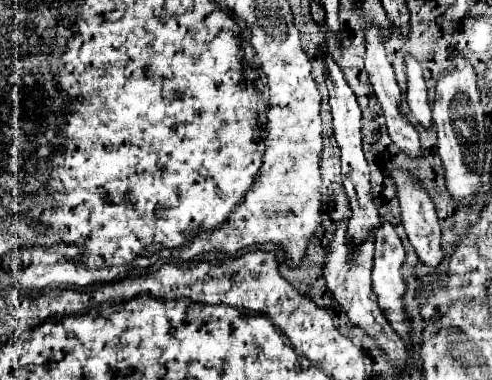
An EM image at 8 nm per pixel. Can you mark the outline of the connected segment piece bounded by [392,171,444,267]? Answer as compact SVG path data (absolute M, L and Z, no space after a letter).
M396 171L392 175L396 187L398 187L398 201L400 201L400 207L402 207L402 225L408 233L408 239L412 243L412 247L416 249L418 253L418 259L428 265L428 267L438 267L444 259L444 253L442 253L442 245L440 245L440 225L438 225L438 217L436 217L436 211L434 211L434 203L432 199L428 197L428 193L410 177L406 175L404 171Z

